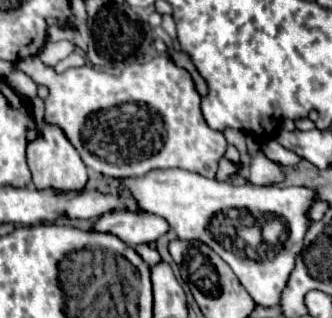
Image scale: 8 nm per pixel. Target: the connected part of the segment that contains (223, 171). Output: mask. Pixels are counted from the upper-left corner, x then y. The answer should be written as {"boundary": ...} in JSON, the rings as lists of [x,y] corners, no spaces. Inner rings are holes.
{"boundary":[[[221,159],[218,165],[218,173],[216,173],[216,179],[218,181],[228,181],[230,175],[238,173],[238,165],[236,163],[230,163],[228,159]]]}

